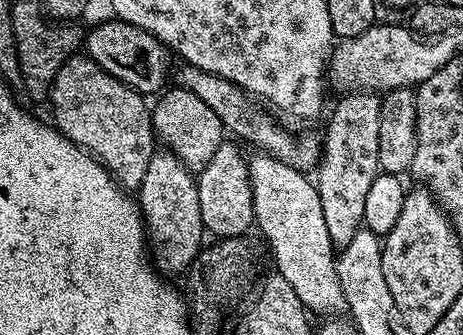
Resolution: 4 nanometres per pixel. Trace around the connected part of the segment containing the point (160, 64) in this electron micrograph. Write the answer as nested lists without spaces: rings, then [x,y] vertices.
[[[109,17],[106,23],[87,31],[83,39],[83,51],[88,58],[95,61],[95,65],[111,73],[111,77],[123,81],[146,97],[152,96],[152,91],[160,92],[166,86],[165,78],[168,75],[170,78],[171,75],[169,48],[162,45],[151,33],[116,17]]]

